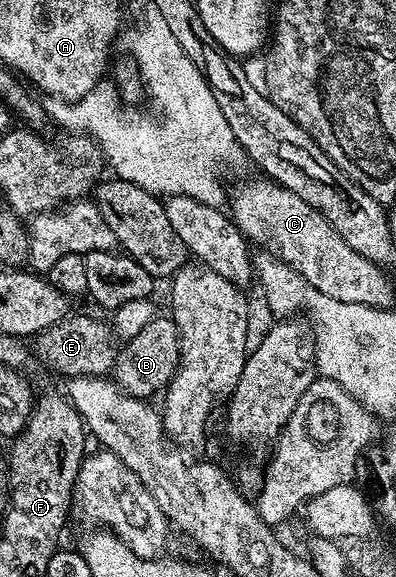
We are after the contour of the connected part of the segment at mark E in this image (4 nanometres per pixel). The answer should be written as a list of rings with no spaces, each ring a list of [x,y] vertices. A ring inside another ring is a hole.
[[[70,315],[68,317],[64,317],[59,323],[55,323],[51,327],[47,327],[44,329],[42,333],[36,334],[35,342],[37,341],[37,353],[35,349],[35,357],[42,361],[43,364],[46,365],[49,369],[54,369],[57,373],[66,373],[66,378],[72,379],[74,377],[87,377],[90,375],[109,375],[113,372],[114,365],[117,364],[117,357],[119,354],[119,341],[115,336],[114,330],[110,328],[108,324],[106,326],[103,322],[100,321],[97,317],[76,317],[76,315]]]

